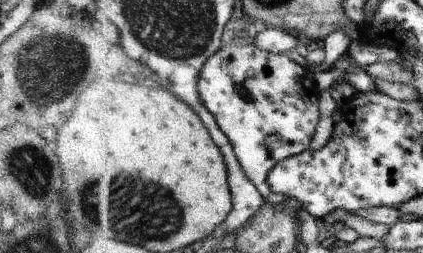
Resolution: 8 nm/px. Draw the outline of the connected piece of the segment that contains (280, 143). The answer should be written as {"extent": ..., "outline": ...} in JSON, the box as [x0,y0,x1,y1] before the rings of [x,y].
{"extent":[200,45,322,204],"outline":[[[224,45],[223,48],[208,60],[206,66],[204,66],[202,75],[200,76],[200,87],[201,96],[203,97],[203,102],[207,105],[207,108],[216,116],[219,126],[222,131],[228,136],[228,139],[232,142],[233,148],[235,149],[235,154],[238,156],[240,163],[242,164],[243,170],[246,175],[260,188],[262,195],[270,203],[282,204],[282,203],[293,203],[292,196],[286,193],[276,193],[271,186],[271,175],[281,163],[288,161],[296,157],[297,155],[302,155],[304,152],[310,151],[312,149],[312,140],[314,140],[314,134],[316,134],[316,128],[320,124],[320,94],[322,94],[322,89],[317,82],[314,74],[298,64],[289,53],[272,53],[266,52],[266,50],[261,50],[257,45]]]}

